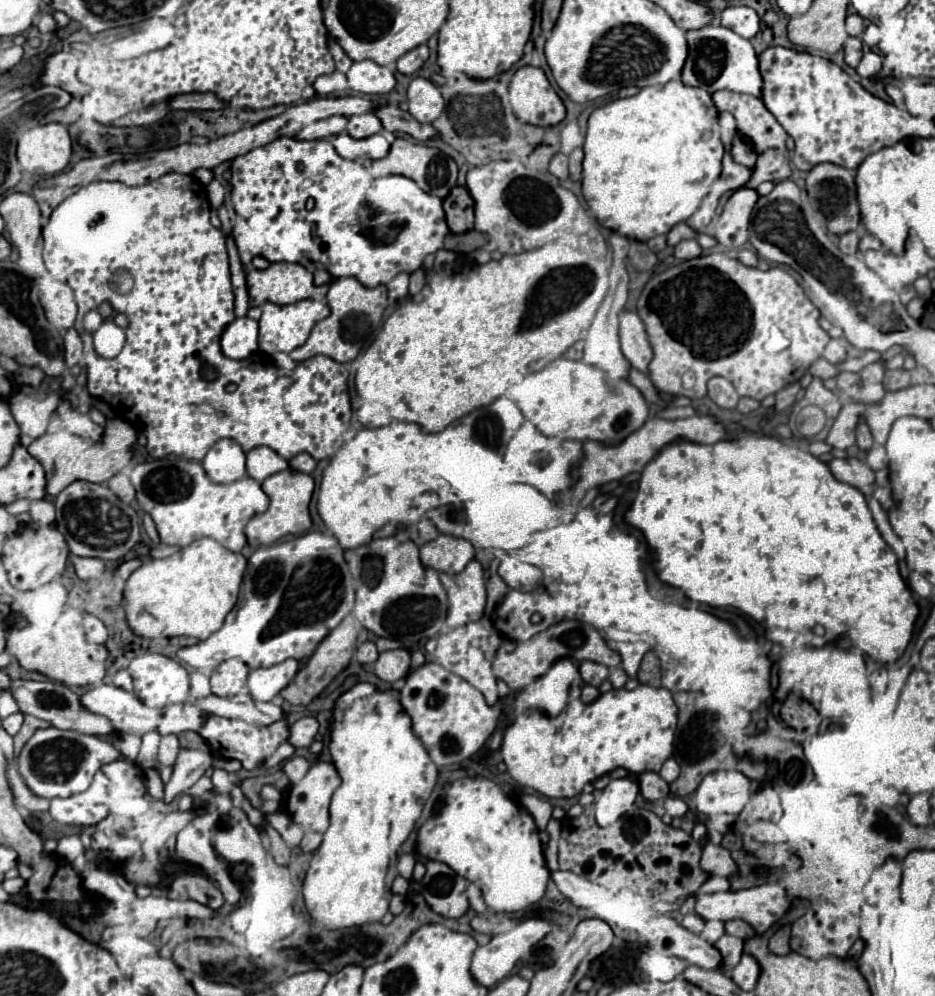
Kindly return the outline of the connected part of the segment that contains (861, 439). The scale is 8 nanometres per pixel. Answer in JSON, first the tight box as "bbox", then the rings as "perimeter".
{"bbox":[856,418,872,450],"perimeter":[[[864,418],[858,420],[858,426],[856,426],[856,440],[858,440],[858,446],[862,450],[868,450],[872,446],[872,436],[870,436],[870,428],[866,424]]]}

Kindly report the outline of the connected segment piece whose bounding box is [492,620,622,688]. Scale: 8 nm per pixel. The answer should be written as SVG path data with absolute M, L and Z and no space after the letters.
M564 620L564 622L550 626L546 632L540 632L538 636L518 644L514 652L498 654L492 662L492 670L494 670L494 676L504 680L510 688L522 688L522 686L530 684L532 680L536 680L538 676L546 674L550 670L550 666L564 656L572 658L574 662L592 660L592 662L598 662L604 666L620 666L622 664L618 652L614 652L614 658L612 658L612 648L608 648L604 636L596 628L590 628L590 624L582 624L580 620Z

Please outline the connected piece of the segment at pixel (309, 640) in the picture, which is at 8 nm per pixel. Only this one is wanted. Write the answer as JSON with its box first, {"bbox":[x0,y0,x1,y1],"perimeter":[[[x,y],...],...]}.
{"bbox":[178,532,354,668],"perimeter":[[[306,532],[288,542],[258,548],[248,560],[238,602],[230,612],[230,616],[226,618],[224,626],[210,638],[194,646],[180,648],[178,658],[192,668],[212,668],[230,658],[242,660],[250,668],[274,666],[278,662],[284,662],[286,658],[304,660],[314,652],[320,640],[332,628],[336,628],[346,614],[350,614],[352,608],[354,608],[352,576],[348,572],[344,550],[338,546],[338,540],[334,540],[334,536],[324,532]]]}

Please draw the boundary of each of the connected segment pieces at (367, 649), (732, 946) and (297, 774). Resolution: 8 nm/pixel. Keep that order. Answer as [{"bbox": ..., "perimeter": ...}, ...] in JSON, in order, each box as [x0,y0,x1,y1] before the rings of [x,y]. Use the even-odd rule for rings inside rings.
[{"bbox":[354,640,378,664],"perimeter":[[[366,640],[364,644],[358,644],[356,650],[354,650],[354,658],[356,658],[360,664],[374,664],[376,658],[378,658],[378,650],[376,650],[374,642]]]},{"bbox":[714,934,744,972],"perimeter":[[[724,934],[714,946],[722,954],[722,970],[724,972],[730,972],[738,964],[738,960],[742,956],[744,940],[742,938],[736,938],[736,936],[730,936],[730,934]]]},{"bbox":[282,756,310,782],"perimeter":[[[292,756],[290,760],[284,762],[282,772],[290,778],[290,782],[298,782],[298,780],[302,780],[302,776],[306,774],[308,768],[310,768],[310,762],[308,762],[306,758],[302,758],[302,756]]]}]

